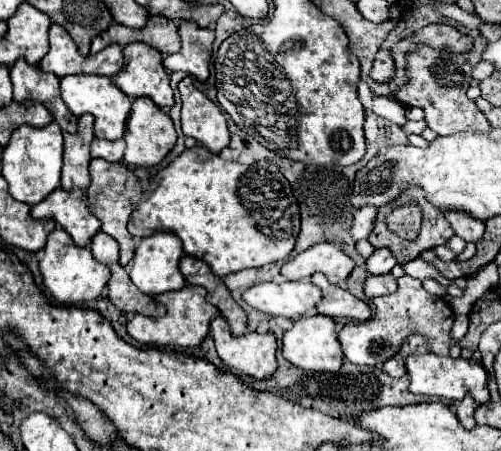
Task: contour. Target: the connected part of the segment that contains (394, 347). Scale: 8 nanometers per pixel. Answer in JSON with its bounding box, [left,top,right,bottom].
[339,276,455,366]

